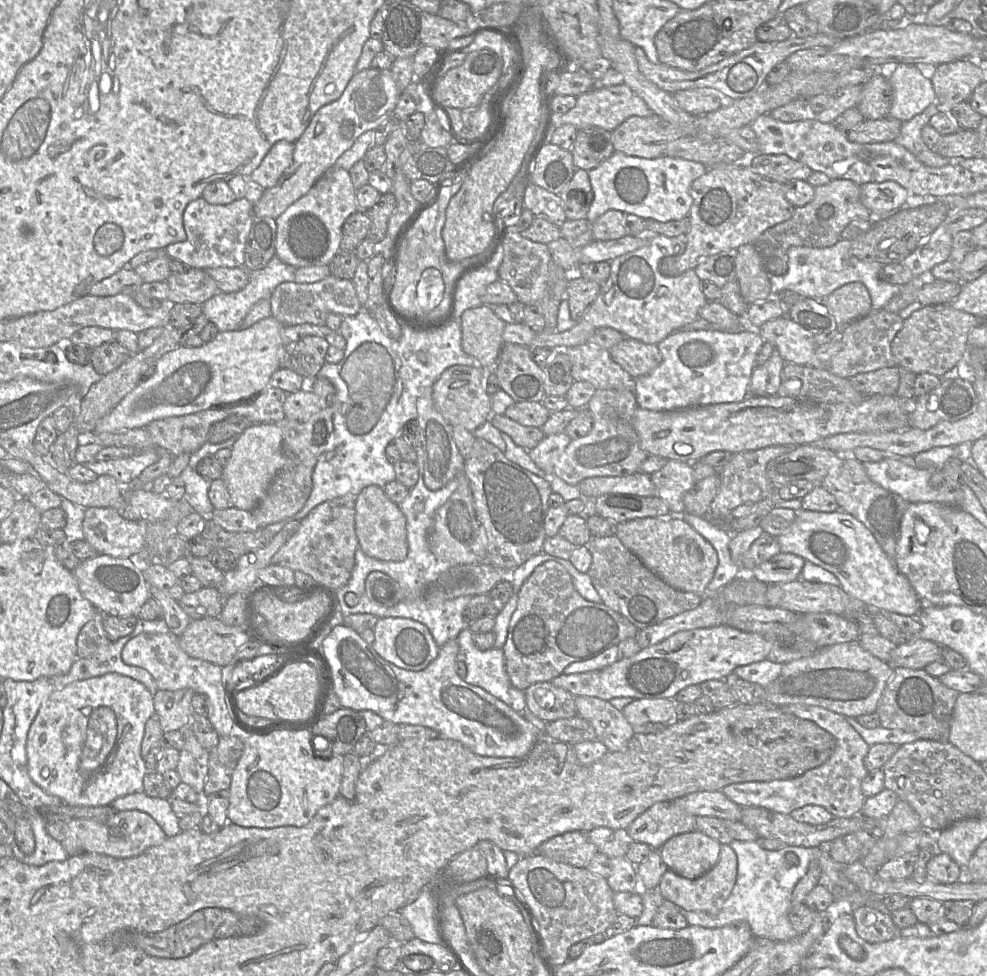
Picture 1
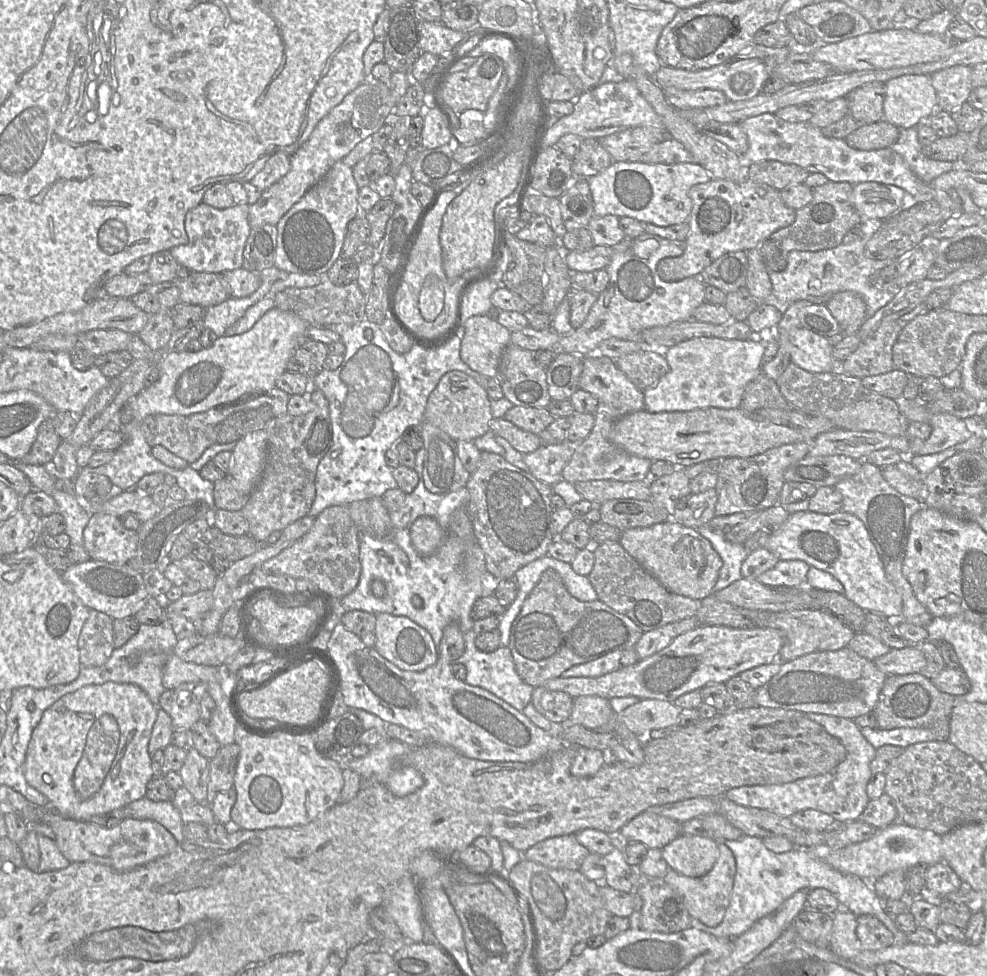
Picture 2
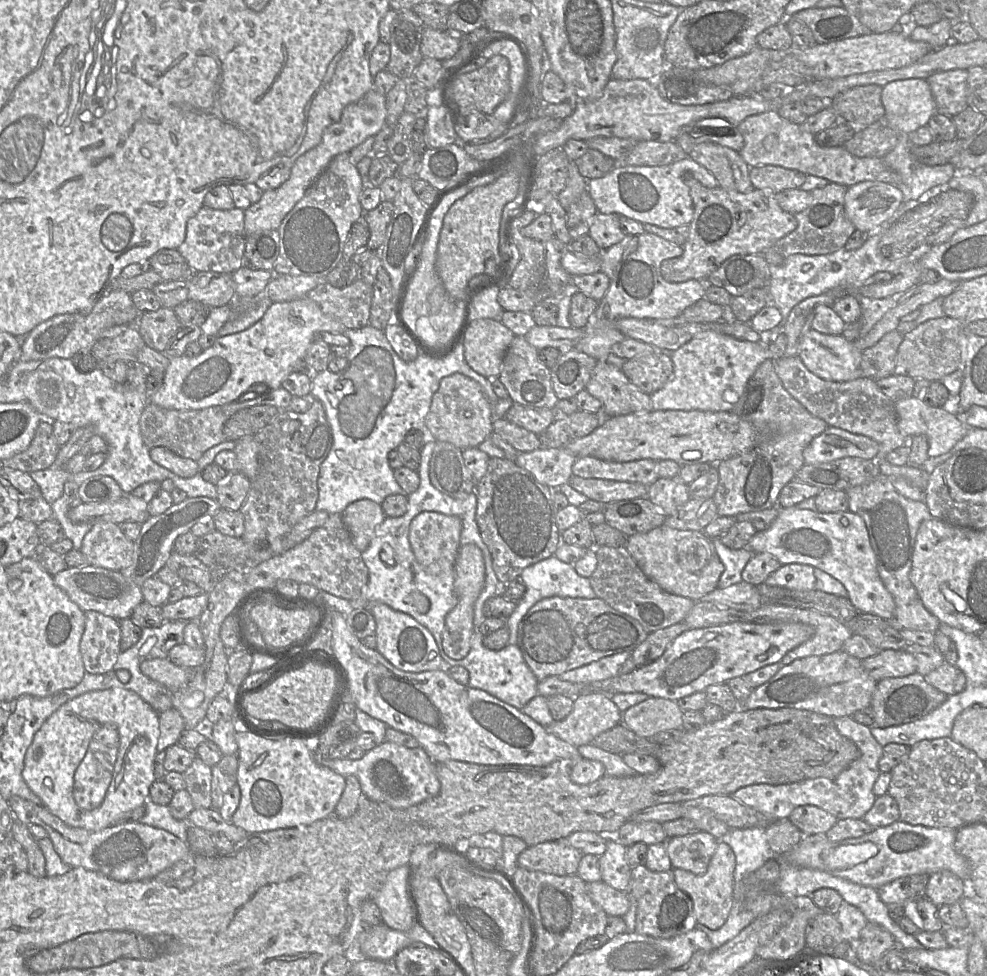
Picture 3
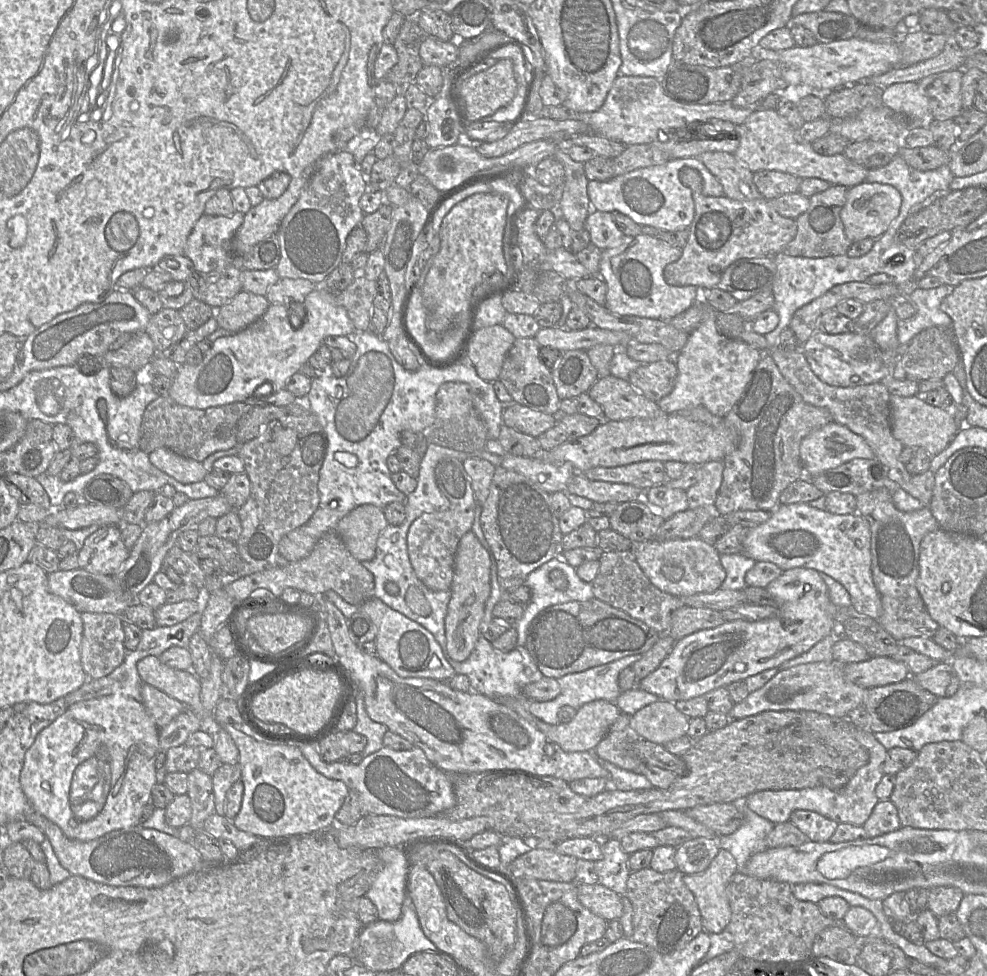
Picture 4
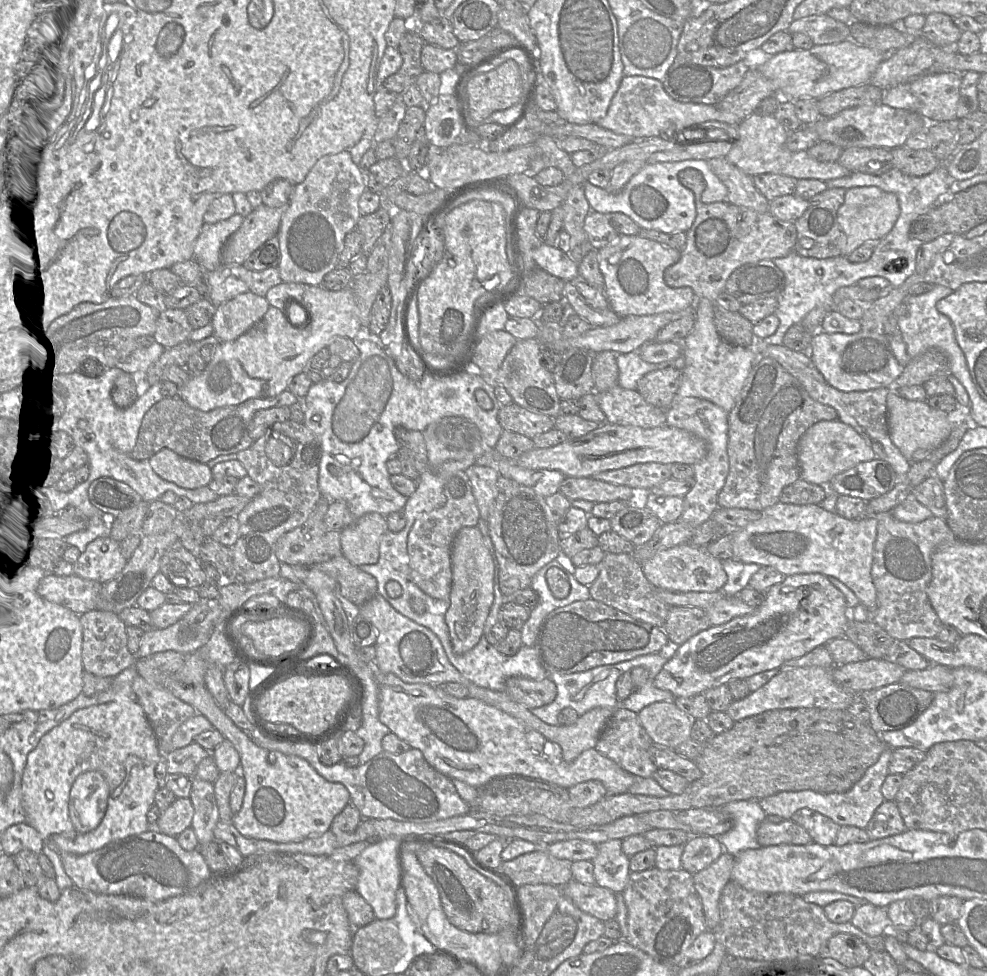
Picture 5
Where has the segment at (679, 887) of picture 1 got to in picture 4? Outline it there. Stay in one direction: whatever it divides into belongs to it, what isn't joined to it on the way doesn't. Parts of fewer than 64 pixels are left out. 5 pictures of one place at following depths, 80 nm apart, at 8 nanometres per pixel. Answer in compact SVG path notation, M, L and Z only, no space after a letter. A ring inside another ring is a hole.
M720 849L705 871L683 875L684 883L696 899L704 931L720 933L729 924L731 909L727 885L737 871L734 856Z

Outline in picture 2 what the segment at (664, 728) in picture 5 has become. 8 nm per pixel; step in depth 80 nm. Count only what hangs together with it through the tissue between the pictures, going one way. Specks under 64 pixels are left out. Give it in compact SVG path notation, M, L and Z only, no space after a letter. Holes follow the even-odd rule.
M641 699L617 715L631 732L644 739L651 730L677 726L681 709L676 707L673 702Z

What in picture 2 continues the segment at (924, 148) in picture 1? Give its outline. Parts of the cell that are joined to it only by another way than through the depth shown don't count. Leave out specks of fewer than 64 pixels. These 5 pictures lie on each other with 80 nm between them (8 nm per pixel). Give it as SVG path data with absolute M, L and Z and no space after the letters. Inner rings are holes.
M918 127L901 129L900 136L891 148L901 155L911 171L925 184L930 184L938 176L953 170L956 164L928 158L918 140Z

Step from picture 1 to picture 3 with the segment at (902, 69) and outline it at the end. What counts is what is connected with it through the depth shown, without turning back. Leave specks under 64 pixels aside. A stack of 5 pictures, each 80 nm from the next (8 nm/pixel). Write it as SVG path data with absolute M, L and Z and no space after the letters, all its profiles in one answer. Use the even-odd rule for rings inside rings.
M926 79L897 80L882 87L885 123L899 133L909 134L928 125L936 103Z

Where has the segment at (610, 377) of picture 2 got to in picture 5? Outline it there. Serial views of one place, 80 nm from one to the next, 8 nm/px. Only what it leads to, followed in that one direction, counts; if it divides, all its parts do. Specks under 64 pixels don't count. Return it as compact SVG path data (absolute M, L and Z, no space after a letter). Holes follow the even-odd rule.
M619 384L598 393L598 403L606 415L606 422L618 425L633 425L642 428L655 428L666 424L666 411L648 403L635 389L625 389Z

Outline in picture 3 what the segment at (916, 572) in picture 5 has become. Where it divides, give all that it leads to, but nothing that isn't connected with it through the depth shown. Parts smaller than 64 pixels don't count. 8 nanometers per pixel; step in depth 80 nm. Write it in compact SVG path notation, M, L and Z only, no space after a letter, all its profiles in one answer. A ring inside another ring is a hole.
M879 474L865 484L851 487L846 493L849 511L860 515L866 524L879 576L894 598L895 610L888 619L889 624L898 631L909 629L935 633L940 621L924 607L909 579L917 531L922 522L932 518L928 507L924 501L910 500L899 494L892 485L891 478L884 474Z

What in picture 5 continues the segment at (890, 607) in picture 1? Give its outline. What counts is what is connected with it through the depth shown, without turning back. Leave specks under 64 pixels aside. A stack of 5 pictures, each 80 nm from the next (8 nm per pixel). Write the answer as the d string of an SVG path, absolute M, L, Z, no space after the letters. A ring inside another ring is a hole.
M777 502L761 511L758 520L729 532L732 532L734 559L771 566L785 576L804 573L833 576L850 588L859 603L871 612L877 599L871 576L877 524L874 517L846 519L836 512L824 510L819 504Z

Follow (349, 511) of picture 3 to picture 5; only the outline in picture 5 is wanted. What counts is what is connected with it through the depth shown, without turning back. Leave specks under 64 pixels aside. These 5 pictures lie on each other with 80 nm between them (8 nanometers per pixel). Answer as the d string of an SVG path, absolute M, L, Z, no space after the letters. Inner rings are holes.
M369 512L340 531L343 555L354 565L373 565L379 559L379 542L388 530L386 517Z

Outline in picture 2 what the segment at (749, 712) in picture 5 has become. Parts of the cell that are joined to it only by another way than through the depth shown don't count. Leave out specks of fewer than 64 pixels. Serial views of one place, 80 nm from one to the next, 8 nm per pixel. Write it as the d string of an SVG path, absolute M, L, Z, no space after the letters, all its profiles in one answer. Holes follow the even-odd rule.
M849 647L813 652L783 662L779 672L755 689L755 706L827 714L854 720L873 712L888 676Z

